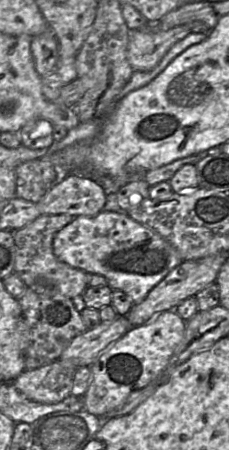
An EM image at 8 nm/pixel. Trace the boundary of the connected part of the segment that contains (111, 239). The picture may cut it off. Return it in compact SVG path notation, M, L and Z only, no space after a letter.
M104 209L94 216L79 215L75 217L55 235L53 252L59 260L74 268L102 275L112 290L123 291L133 303L144 299L155 285L183 262L178 251L157 232L133 220L126 212L113 212Z

